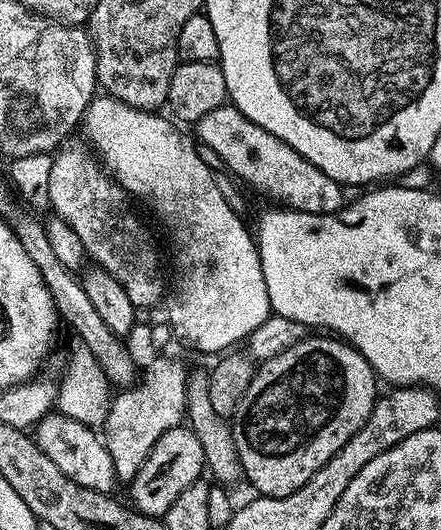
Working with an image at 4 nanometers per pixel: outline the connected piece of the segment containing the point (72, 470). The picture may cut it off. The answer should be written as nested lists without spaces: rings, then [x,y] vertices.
[[[49,413],[45,419],[40,420],[34,428],[36,444],[70,477],[70,481],[78,481],[86,489],[103,491],[105,493],[115,492],[118,486],[114,461],[108,452],[108,446],[104,444],[103,438],[93,428],[80,424],[68,416],[59,413]]]

